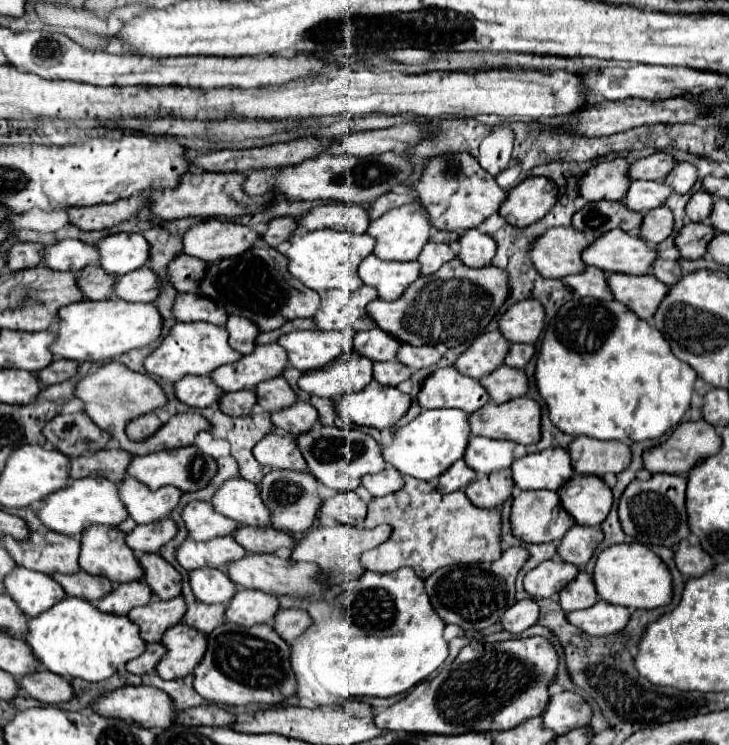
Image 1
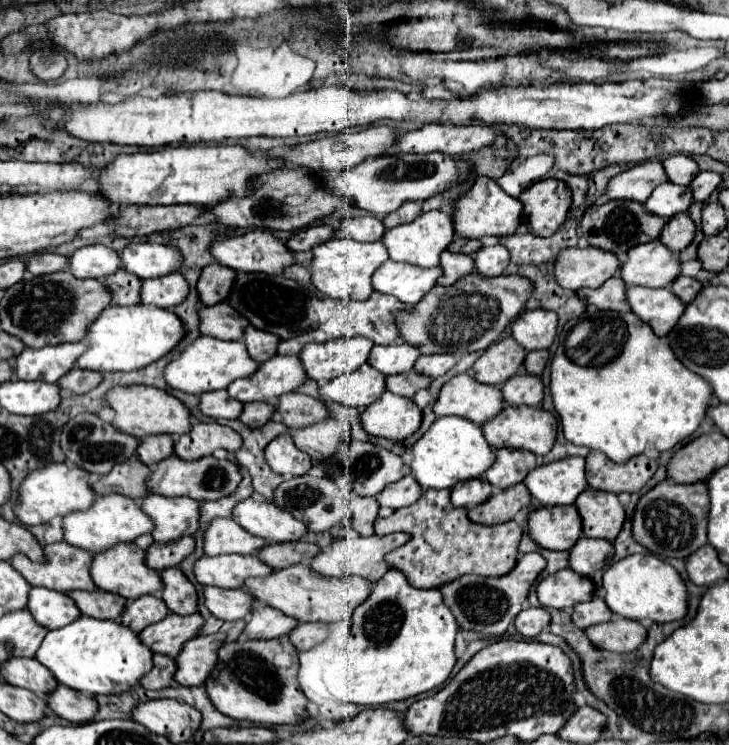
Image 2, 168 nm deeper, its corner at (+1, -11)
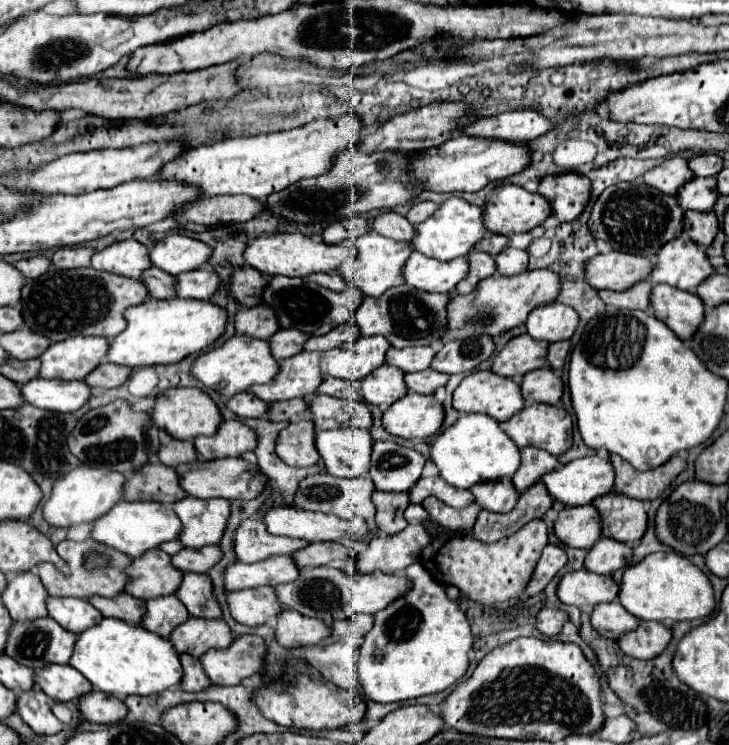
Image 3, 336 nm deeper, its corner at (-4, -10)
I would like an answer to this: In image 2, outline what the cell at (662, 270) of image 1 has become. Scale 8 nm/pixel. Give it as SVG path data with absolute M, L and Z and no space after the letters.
M679 275L679 277L669 285L669 289L671 289L671 291L673 291L673 293L687 305L687 303L691 303L691 301L695 299L695 295L697 295L699 289L701 289L701 285L699 285L697 279Z

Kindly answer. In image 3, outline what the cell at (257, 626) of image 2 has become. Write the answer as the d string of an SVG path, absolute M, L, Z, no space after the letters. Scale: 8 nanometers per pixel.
M284 610L276 622L276 638L286 648L300 648L330 638L330 626L294 610Z

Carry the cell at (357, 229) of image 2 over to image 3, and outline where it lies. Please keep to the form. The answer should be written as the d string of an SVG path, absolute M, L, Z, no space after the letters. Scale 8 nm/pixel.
M390 210L372 220L372 230L376 230L382 236L394 238L394 240L412 240L414 238L414 226L406 220L406 216Z

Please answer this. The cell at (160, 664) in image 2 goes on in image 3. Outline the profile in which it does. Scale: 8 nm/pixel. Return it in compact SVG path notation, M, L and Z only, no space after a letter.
M182 654L180 662L184 666L184 680L182 680L182 690L186 692L200 692L212 686L210 678L206 678L206 672L202 670L202 664L198 658L190 654Z

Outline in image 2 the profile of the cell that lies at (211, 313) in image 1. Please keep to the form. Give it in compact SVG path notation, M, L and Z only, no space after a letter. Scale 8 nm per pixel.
M217 303L199 309L199 331L215 339L241 339L249 323L227 303Z

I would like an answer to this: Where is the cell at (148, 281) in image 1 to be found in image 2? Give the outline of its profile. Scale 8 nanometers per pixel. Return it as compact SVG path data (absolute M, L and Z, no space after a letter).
M169 273L155 279L145 279L141 285L141 303L155 307L175 307L189 293L187 281L179 273Z

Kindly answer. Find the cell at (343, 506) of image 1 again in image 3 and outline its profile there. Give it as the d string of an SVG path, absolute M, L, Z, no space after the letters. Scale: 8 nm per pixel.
M374 492L372 496L376 504L376 526L382 534L398 534L408 526L404 518L404 510L410 504L410 496L406 492L402 494L386 494L386 492Z

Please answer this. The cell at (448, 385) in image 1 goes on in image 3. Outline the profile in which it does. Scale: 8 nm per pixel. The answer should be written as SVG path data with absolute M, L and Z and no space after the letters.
M474 372L456 388L452 404L462 414L482 412L504 422L524 408L524 398L520 384L512 378L494 372Z

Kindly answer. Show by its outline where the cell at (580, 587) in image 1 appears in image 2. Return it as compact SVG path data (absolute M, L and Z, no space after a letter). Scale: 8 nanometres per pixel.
M593 597L591 601L583 601L583 603L577 603L573 607L573 613L571 613L571 619L573 619L573 625L581 627L581 629L587 629L591 625L597 625L597 623L603 623L603 621L609 621L613 617L613 613L609 611L609 607L605 605L605 601L601 597Z

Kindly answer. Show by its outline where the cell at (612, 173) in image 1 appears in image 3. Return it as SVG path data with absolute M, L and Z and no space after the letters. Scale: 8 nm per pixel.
M672 156L664 164L648 170L644 174L646 184L650 184L666 194L676 194L682 184L690 182L690 178L694 178L694 172L690 170L688 160L680 158L680 156Z

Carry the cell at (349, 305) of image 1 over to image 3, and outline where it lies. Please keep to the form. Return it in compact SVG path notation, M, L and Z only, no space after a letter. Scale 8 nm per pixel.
M394 286L378 298L364 298L356 312L356 322L362 336L384 336L394 348L406 346L442 346L442 334L446 334L446 302L448 294L434 294L414 290L414 286Z

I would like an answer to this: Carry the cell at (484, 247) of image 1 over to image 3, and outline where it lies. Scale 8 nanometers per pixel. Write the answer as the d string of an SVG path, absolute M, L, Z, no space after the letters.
M506 248L494 260L502 276L516 276L516 274L526 272L528 268L528 252L518 250L518 248Z

